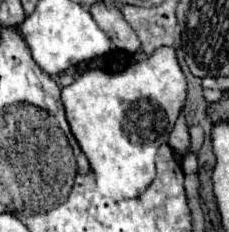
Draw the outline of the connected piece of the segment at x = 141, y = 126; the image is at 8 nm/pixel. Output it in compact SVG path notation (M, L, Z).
M159 47L153 55L131 63L119 73L91 69L63 87L61 101L67 121L105 195L129 199L149 187L155 177L155 153L161 143L167 143L185 97L187 79L179 67L175 47Z

